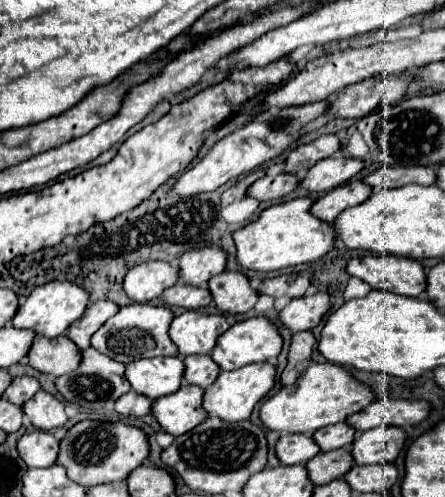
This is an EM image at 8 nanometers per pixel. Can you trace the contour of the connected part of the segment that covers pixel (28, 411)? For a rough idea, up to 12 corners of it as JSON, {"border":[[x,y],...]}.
{"border":[[39,391],[23,407],[37,429],[63,427],[65,403]]}

